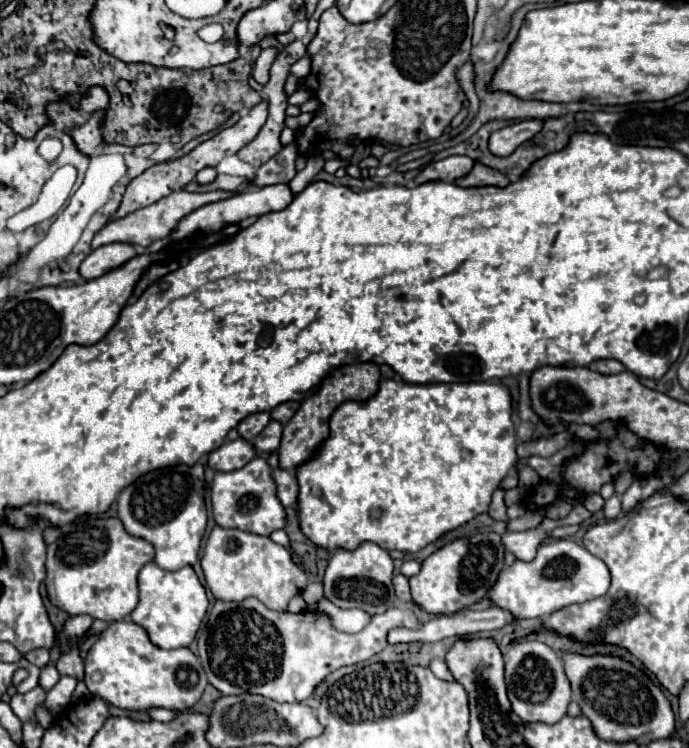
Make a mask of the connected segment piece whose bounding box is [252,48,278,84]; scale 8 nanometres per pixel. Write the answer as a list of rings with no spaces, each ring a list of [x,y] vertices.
[[[264,48],[262,54],[258,56],[256,60],[256,66],[254,66],[254,80],[260,82],[260,84],[266,84],[268,82],[268,72],[270,72],[270,66],[274,62],[274,58],[278,56],[278,48]]]

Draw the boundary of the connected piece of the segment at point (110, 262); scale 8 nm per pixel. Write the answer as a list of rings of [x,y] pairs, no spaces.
[[[122,242],[106,244],[86,256],[86,260],[80,266],[80,274],[82,274],[82,278],[92,280],[92,278],[98,278],[98,276],[122,266],[124,262],[132,260],[134,256],[138,256],[138,250],[132,244],[122,244]]]

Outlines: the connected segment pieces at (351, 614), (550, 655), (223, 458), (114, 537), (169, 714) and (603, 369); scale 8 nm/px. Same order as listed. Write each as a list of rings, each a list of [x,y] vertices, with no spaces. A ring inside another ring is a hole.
[[[326,598],[320,600],[318,604],[318,610],[328,614],[334,622],[334,626],[342,632],[360,632],[368,622],[370,622],[370,614],[364,614],[364,610],[340,610],[338,606],[334,606],[332,602],[328,602]]]
[[[524,640],[510,648],[510,652],[506,654],[506,684],[508,684],[508,698],[512,702],[512,710],[524,722],[554,724],[562,716],[566,716],[566,708],[572,696],[570,682],[564,674],[562,660],[544,642]]]
[[[236,438],[232,442],[222,444],[214,452],[210,452],[208,464],[214,470],[230,472],[230,470],[238,470],[240,466],[248,464],[254,456],[256,456],[256,448],[252,446],[252,442],[248,442],[244,438]]]
[[[84,516],[62,528],[62,536],[48,546],[46,592],[52,604],[70,616],[88,614],[114,622],[128,616],[138,604],[136,576],[140,568],[154,560],[154,546],[128,534],[118,516]]]
[[[148,708],[146,714],[152,718],[152,720],[158,720],[158,722],[168,722],[172,718],[176,718],[176,714],[172,710],[166,710],[166,708]]]
[[[594,360],[588,368],[594,372],[600,372],[600,374],[618,374],[618,372],[626,370],[618,360]]]

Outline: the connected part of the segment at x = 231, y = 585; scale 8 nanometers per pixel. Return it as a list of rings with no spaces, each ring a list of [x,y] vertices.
[[[214,526],[206,540],[202,570],[214,598],[238,602],[248,596],[258,596],[260,602],[278,612],[284,612],[290,598],[300,594],[308,584],[306,572],[292,562],[292,556],[284,546],[272,542],[268,536],[222,526]]]

